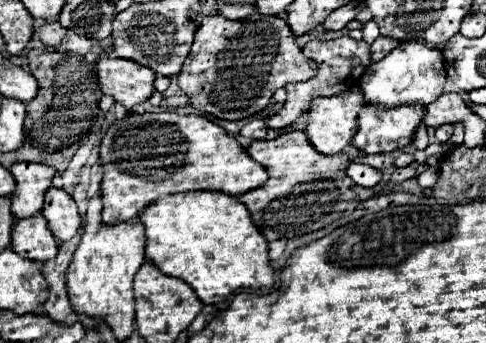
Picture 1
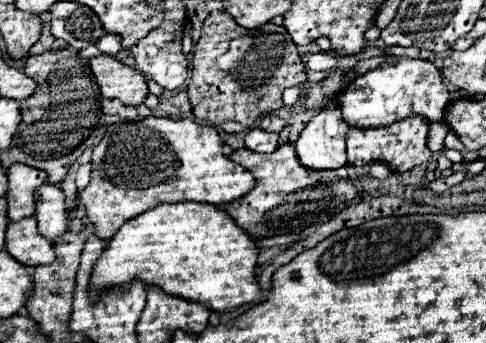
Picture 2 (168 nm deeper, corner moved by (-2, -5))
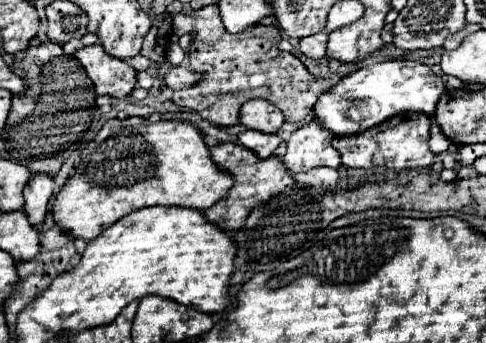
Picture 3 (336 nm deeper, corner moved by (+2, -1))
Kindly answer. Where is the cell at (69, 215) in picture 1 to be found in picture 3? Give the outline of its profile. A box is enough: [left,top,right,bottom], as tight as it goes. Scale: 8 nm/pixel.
[23,174,53,226]

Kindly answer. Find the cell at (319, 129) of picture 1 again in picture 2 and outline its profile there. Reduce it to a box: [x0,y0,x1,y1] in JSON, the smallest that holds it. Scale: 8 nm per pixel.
[295,108,349,170]

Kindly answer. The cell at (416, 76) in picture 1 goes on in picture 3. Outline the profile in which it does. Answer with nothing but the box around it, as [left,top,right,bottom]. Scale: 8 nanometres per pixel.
[313,60,445,136]

